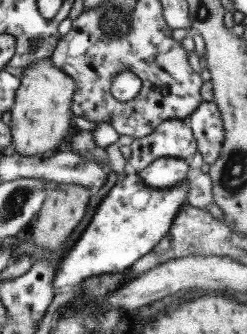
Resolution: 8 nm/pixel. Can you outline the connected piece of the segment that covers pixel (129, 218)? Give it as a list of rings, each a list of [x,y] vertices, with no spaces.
[[[125,175],[110,187],[97,204],[97,208],[87,227],[76,242],[60,258],[52,278],[52,288],[66,287],[82,283],[88,277],[104,273],[122,273],[142,255],[146,255],[167,235],[176,212],[185,200],[186,180],[175,187],[154,190],[144,186],[139,176]]]

